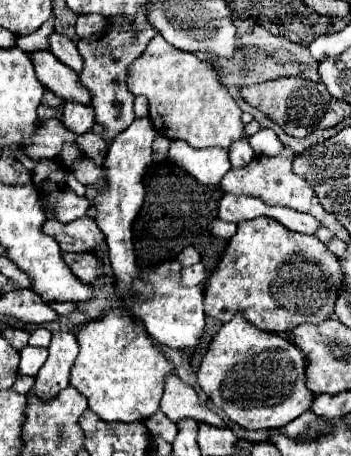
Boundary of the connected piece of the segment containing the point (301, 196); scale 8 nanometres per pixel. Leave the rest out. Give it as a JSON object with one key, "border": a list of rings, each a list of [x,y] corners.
{"border":[[[283,148],[281,154],[273,156],[273,158],[265,158],[265,156],[257,156],[249,166],[245,168],[231,168],[223,180],[221,180],[221,188],[227,194],[249,194],[249,196],[257,196],[263,202],[269,202],[271,206],[287,206],[291,210],[297,212],[309,212],[311,210],[311,200],[313,200],[313,190],[309,188],[309,184],[301,178],[295,176],[291,172],[291,156],[295,152],[291,148]]]}

